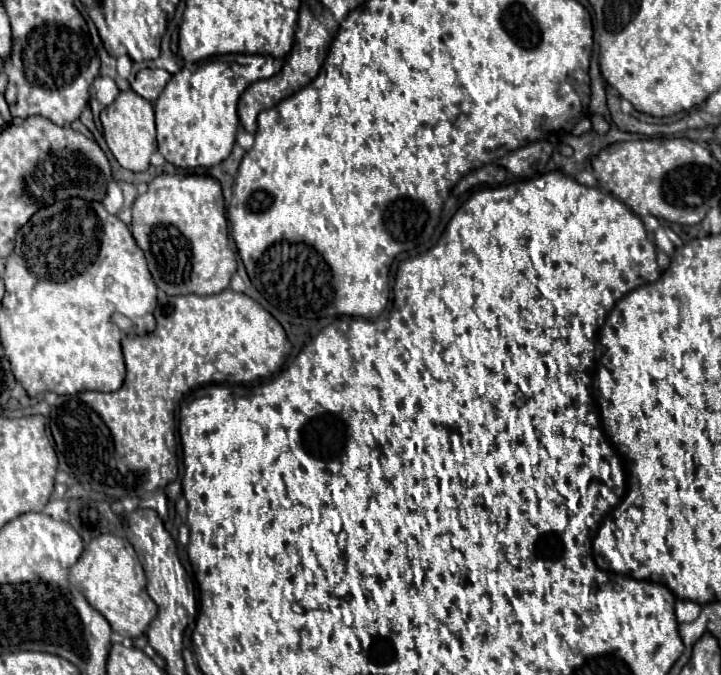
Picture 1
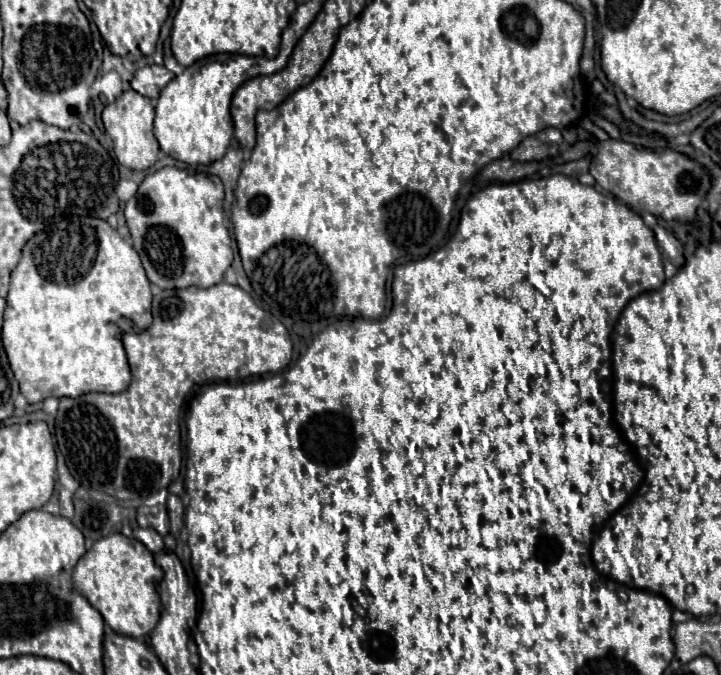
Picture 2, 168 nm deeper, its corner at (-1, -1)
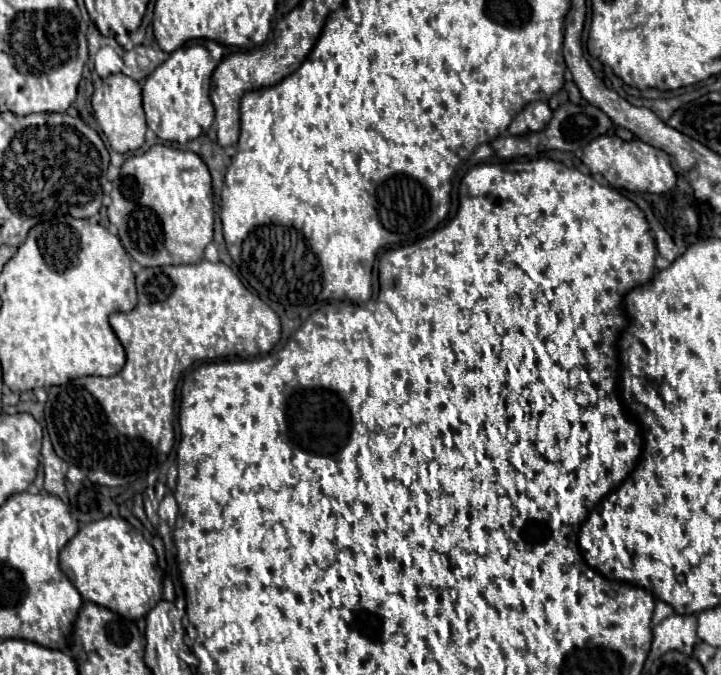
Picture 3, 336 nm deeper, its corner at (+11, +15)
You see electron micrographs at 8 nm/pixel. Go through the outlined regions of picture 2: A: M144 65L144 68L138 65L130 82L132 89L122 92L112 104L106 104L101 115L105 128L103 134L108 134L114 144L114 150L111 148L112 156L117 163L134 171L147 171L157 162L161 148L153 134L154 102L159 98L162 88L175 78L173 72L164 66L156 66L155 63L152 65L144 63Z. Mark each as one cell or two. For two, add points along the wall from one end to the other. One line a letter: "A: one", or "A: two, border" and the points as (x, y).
A: two, border (132, 89), (145, 95), (153, 102)

